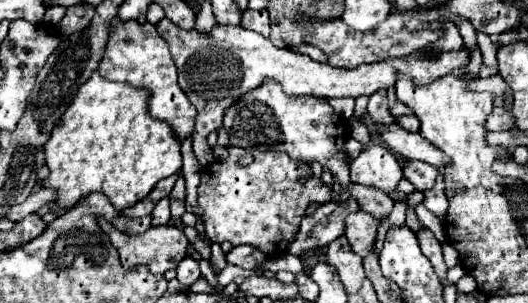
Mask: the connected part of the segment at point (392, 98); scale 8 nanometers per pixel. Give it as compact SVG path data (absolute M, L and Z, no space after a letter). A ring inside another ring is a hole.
M395 87L388 88L387 92L389 111L394 117L413 114L412 110L408 106L397 100Z

